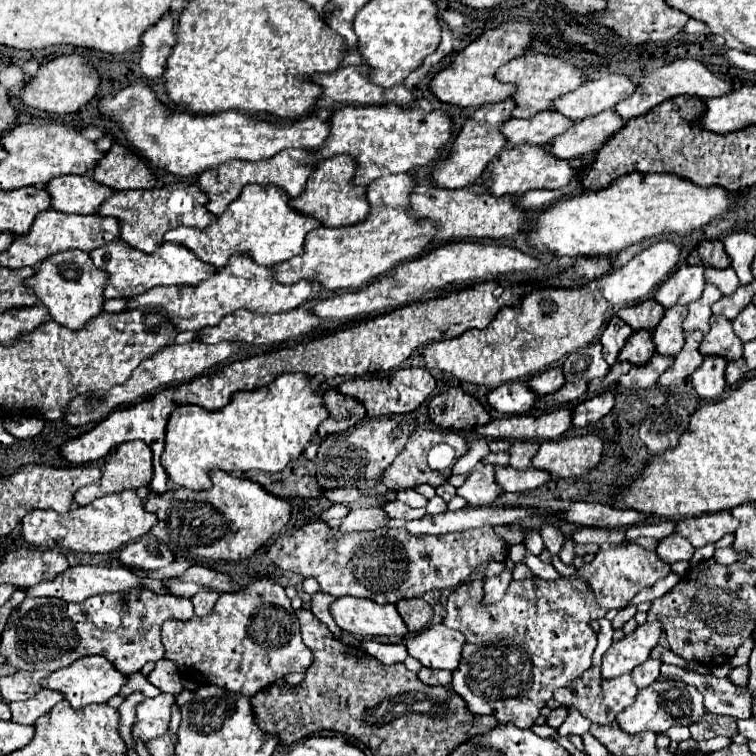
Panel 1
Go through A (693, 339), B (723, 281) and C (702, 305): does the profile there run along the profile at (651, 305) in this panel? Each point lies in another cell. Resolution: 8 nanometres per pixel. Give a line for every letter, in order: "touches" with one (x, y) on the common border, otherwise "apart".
A: apart
B: apart
C: apart

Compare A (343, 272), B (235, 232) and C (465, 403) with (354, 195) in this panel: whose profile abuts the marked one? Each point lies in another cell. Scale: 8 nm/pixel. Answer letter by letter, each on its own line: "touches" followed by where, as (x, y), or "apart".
A: touches (358, 221)
B: touches (304, 213)
C: apart

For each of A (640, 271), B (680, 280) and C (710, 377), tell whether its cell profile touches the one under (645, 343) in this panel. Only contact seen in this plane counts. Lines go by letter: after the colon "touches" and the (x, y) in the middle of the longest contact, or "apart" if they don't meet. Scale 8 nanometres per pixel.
A: apart
B: apart
C: apart

